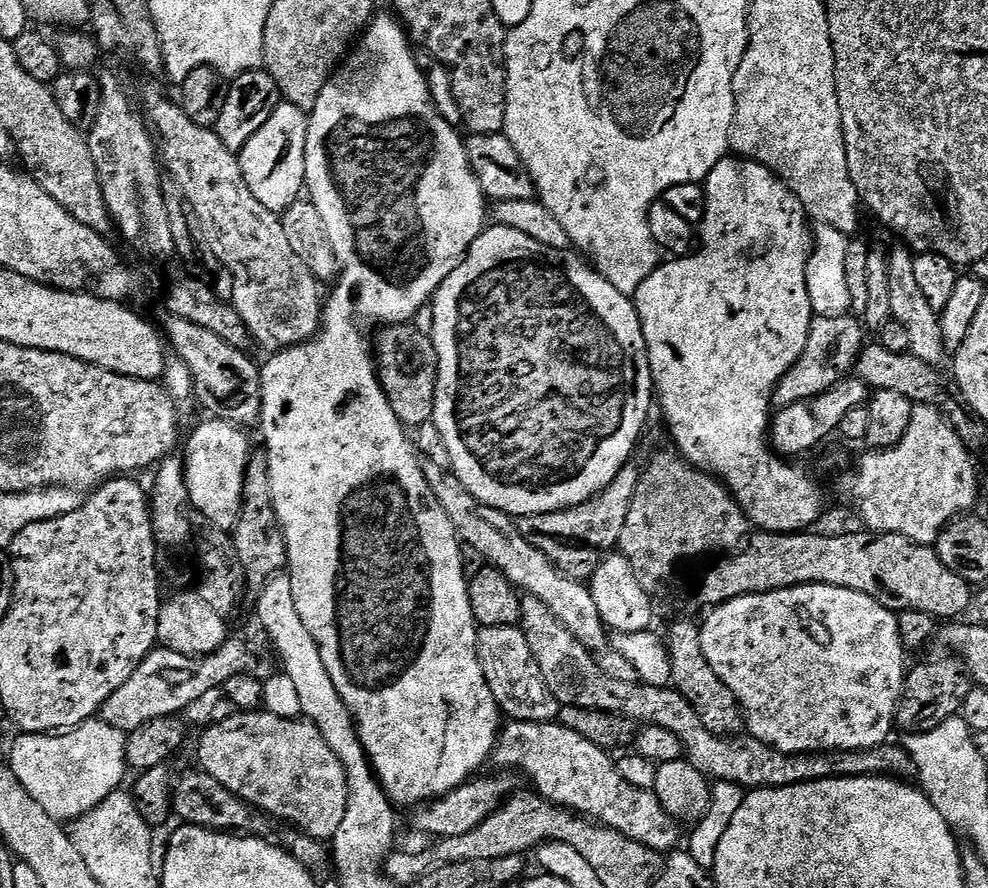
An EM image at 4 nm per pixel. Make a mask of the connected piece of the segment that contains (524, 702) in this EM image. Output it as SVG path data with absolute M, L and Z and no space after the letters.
M480 628L478 632L480 665L490 690L496 694L496 703L503 715L512 720L552 722L559 717L561 705L547 689L546 679L540 673L534 654L524 633L511 628Z

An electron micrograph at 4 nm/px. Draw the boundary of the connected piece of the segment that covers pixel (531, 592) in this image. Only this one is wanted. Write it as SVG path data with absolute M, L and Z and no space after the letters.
M424 460L422 464L424 476L434 494L440 500L442 510L446 510L446 518L456 528L456 534L463 543L474 546L478 554L484 556L489 565L495 566L504 573L504 577L517 590L523 590L534 600L541 600L549 608L551 614L582 644L591 650L603 649L609 643L610 632L605 627L602 615L598 614L594 594L587 583L570 578L565 572L560 572L542 550L532 545L527 535L519 536L508 528L499 528L492 519L498 516L495 508L482 507L477 500L462 486L462 482L446 468L434 466L434 462Z

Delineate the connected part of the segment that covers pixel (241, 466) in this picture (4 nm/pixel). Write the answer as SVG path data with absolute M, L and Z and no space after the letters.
M208 418L205 421L205 424L200 424L193 430L192 437L188 440L188 449L182 452L188 500L195 511L197 508L208 519L207 523L211 527L231 533L240 517L240 508L244 505L244 479L254 445L248 441L248 436L244 433L247 431L239 424L232 424L228 420L219 418Z

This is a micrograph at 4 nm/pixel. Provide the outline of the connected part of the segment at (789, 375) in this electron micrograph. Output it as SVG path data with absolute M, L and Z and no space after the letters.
M855 315L816 316L806 338L806 350L802 350L798 362L794 362L794 366L790 366L790 370L786 370L786 374L776 384L776 393L772 395L773 405L782 409L804 399L814 399L847 379L856 367L861 350L866 346L864 332L865 325Z

